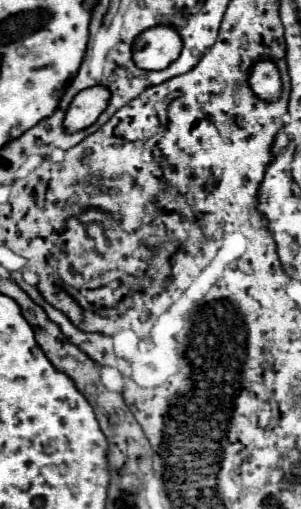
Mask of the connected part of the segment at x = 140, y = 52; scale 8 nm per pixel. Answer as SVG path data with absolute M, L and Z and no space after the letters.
M154 26L144 30L132 46L134 62L142 70L168 68L182 50L182 38L172 26Z

